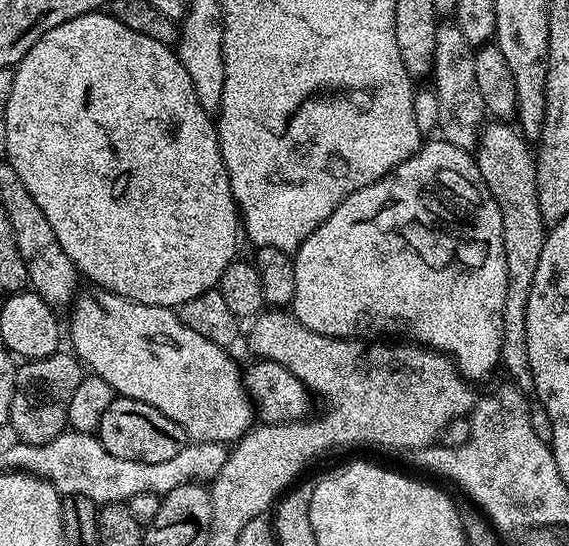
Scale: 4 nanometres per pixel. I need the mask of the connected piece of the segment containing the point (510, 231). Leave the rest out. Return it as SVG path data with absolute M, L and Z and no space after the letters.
M512 124L501 129L501 157L489 157L489 177L483 183L491 191L503 219L503 251L507 263L507 299L503 299L503 335L501 336L500 364L509 372L508 380L522 391L533 389L533 368L527 359L527 299L531 299L531 283L535 283L535 270L539 268L539 255L543 255L543 243L547 226L539 211L537 194L537 162L530 142Z

